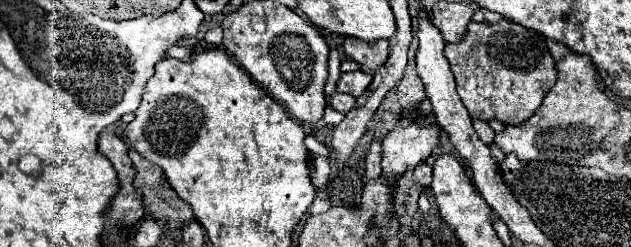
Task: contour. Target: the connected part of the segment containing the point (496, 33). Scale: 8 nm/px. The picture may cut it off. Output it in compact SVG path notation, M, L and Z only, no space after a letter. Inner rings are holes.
M505 18L493 24L471 22L459 44L445 46L445 58L451 64L459 98L477 120L497 118L503 124L521 124L541 106L557 80L545 36Z

